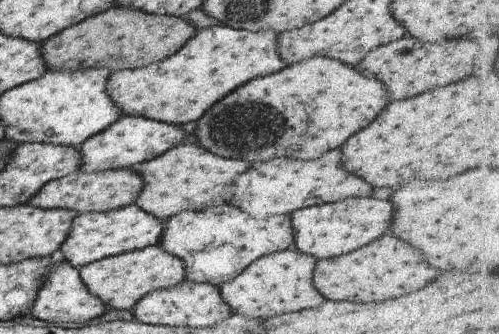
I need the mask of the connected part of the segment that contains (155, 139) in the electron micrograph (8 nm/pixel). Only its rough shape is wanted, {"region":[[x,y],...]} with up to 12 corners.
{"region":[[122,116],[78,148],[89,173],[131,168],[183,143],[176,125]]}

